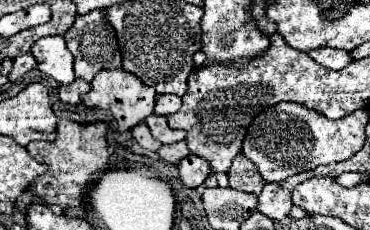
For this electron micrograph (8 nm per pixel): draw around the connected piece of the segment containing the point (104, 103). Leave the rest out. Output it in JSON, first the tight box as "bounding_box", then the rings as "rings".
{"bounding_box":[81,69,157,131],"rings":[[[103,69],[91,81],[91,91],[87,91],[81,99],[83,99],[85,107],[97,107],[97,109],[111,111],[113,119],[119,125],[119,131],[129,131],[135,125],[143,123],[145,117],[153,115],[157,93],[155,93],[153,87],[143,85],[133,73],[127,73],[123,69],[109,69],[109,71]]]}

